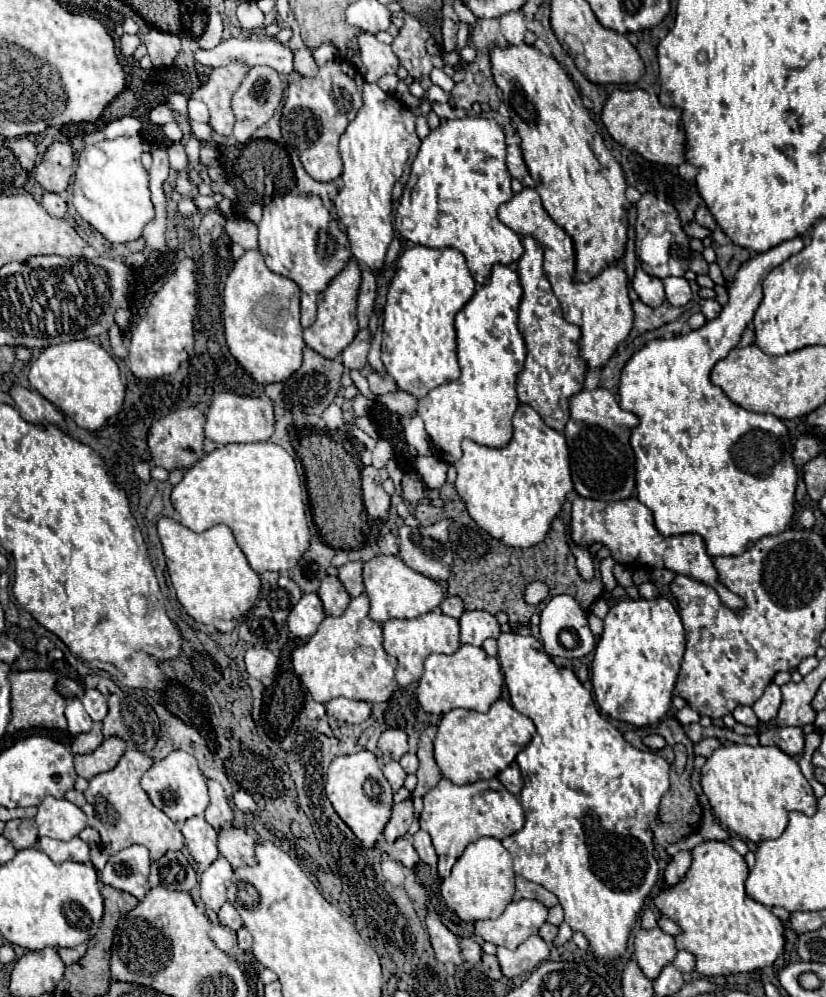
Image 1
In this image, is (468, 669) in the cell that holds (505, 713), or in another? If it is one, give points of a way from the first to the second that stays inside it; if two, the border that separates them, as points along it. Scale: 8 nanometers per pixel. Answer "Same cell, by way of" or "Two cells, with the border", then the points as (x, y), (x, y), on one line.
Two cells, with the border (441, 716), (457, 708), (486, 713), (500, 698)

